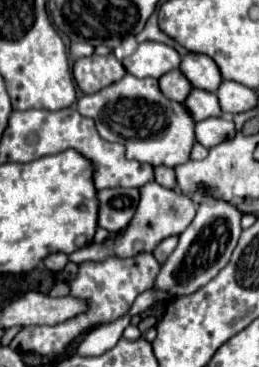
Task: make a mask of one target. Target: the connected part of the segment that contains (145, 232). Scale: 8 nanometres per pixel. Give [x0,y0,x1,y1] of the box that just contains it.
[69,182,195,264]

